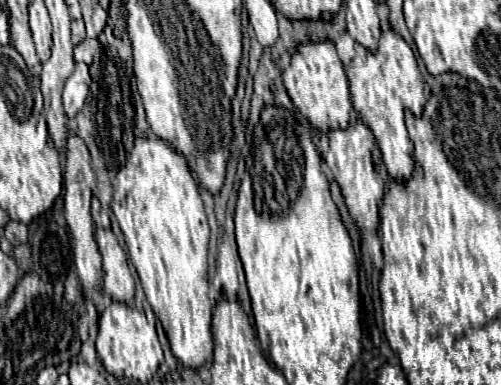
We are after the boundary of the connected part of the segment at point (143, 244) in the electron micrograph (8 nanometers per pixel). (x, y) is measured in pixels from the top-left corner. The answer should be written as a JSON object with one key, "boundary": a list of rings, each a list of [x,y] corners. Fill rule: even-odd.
{"boundary":[[[136,138],[134,146],[126,158],[126,164],[114,176],[114,196],[112,196],[112,212],[118,218],[122,234],[126,238],[128,256],[134,264],[146,300],[150,302],[156,318],[162,322],[166,336],[170,340],[174,356],[190,368],[200,368],[202,364],[210,364],[212,358],[212,304],[208,300],[208,278],[206,278],[206,256],[208,256],[208,222],[202,206],[202,198],[192,178],[186,158],[176,152],[168,142],[156,138]]]}

